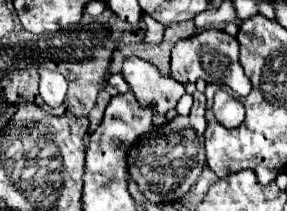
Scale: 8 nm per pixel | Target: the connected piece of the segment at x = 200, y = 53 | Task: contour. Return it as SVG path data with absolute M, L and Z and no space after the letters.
M204 29L190 39L182 39L172 49L172 63L170 63L172 77L180 83L194 83L196 79L204 79L208 83L230 85L240 97L250 93L250 81L244 75L244 69L238 61L238 41L236 37L228 35L222 29Z

